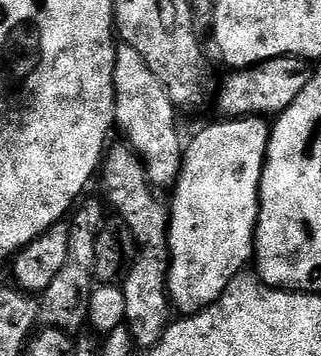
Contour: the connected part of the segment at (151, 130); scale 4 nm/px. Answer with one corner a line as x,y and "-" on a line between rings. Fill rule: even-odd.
121,43
117,45
117,58
113,72
115,87
115,103
113,116
116,128
125,132
124,140
128,142
134,153
141,158
150,178
158,186
176,186
181,175
183,160
183,140
177,130
178,110
173,100
167,95
165,85
159,81
155,71
147,65
143,55
135,51
135,47

